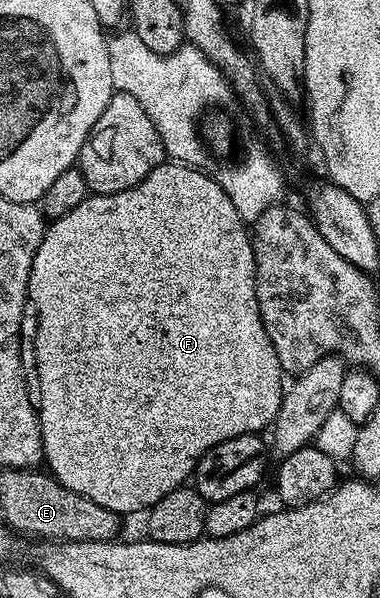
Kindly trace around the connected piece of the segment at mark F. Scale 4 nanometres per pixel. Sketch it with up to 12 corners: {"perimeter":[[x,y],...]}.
{"perimeter":[[166,160],[31,264],[44,465],[128,516],[272,427],[247,223]]}

